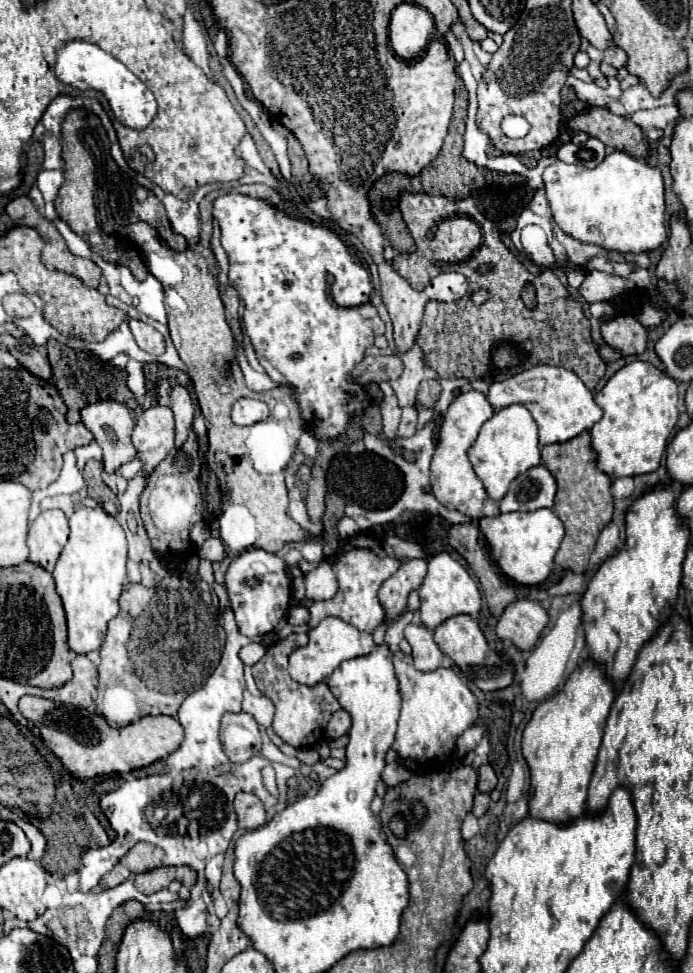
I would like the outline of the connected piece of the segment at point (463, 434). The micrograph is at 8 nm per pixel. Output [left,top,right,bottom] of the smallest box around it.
[431,390,499,518]

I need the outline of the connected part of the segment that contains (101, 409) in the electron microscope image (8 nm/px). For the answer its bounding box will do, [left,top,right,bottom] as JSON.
[81,400,137,472]

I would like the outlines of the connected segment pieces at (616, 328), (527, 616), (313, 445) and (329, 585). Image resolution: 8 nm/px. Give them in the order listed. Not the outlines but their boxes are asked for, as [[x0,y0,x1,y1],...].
[[601,314,647,356],[497,600,549,650],[299,432,317,462],[305,560,339,600]]

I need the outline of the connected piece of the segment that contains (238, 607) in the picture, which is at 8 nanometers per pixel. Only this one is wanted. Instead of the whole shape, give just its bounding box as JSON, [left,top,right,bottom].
[225,548,291,638]

